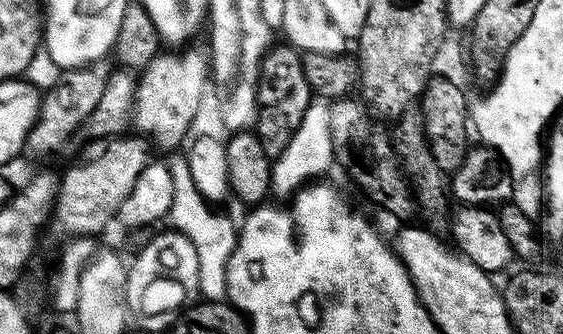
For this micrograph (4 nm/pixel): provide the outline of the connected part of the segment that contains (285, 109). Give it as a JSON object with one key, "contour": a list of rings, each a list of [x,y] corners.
{"contour":[[[287,42],[276,43],[267,49],[263,56],[263,65],[259,71],[261,81],[261,103],[259,116],[255,119],[253,129],[261,142],[265,154],[272,158],[279,157],[290,139],[301,126],[306,110],[309,109],[313,99],[313,91],[306,81],[305,70],[302,68],[302,55],[298,48]]]}

